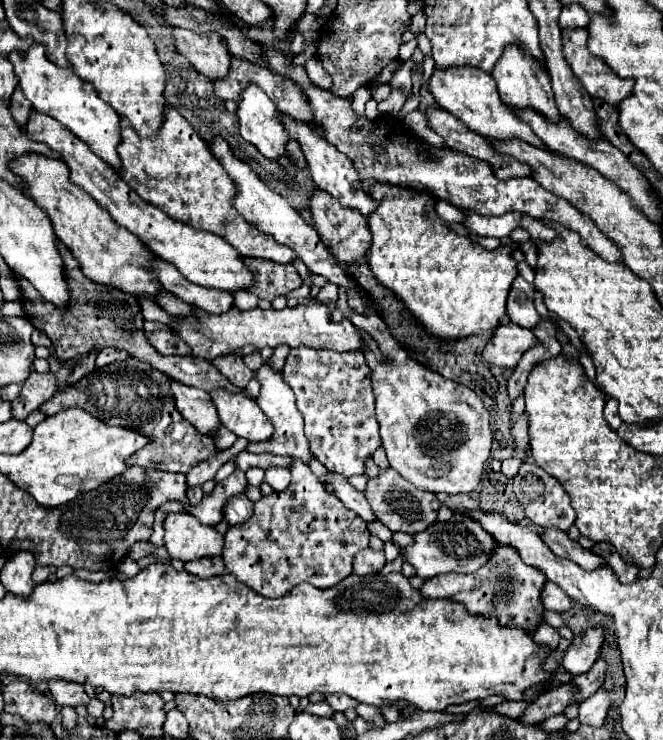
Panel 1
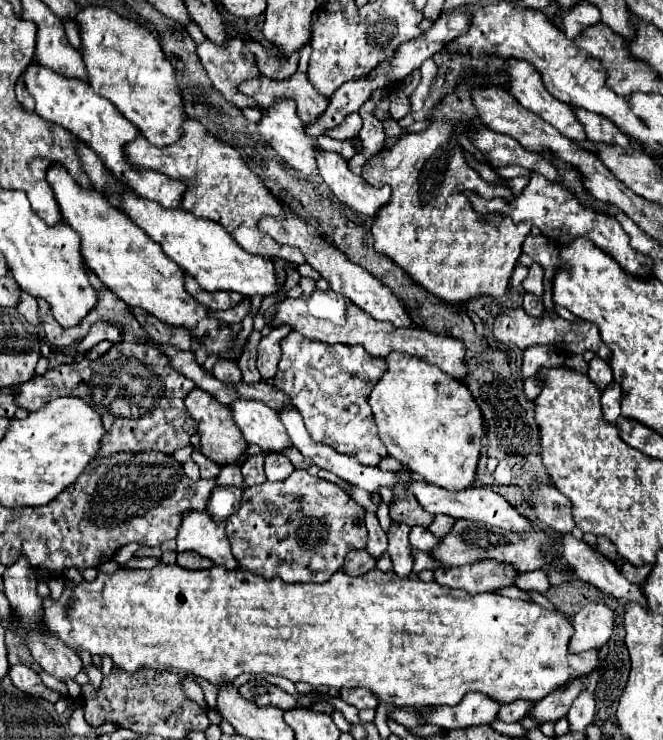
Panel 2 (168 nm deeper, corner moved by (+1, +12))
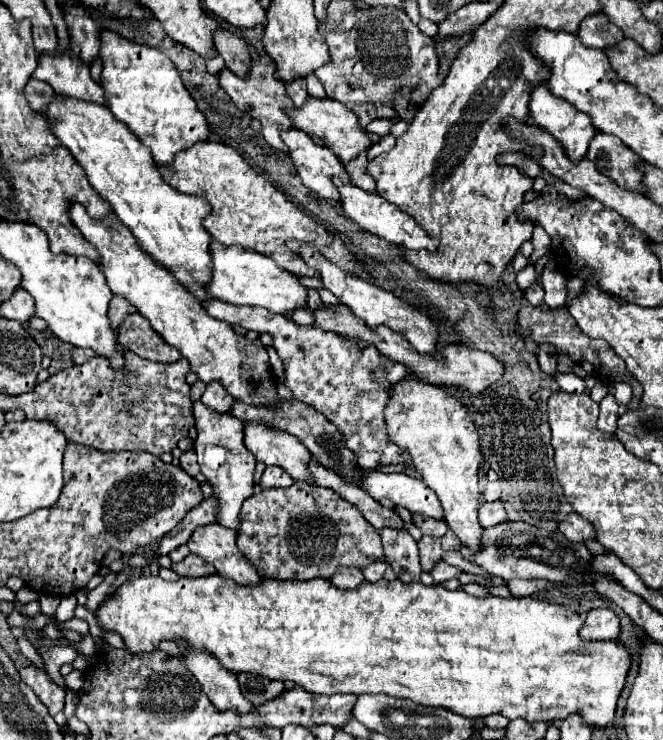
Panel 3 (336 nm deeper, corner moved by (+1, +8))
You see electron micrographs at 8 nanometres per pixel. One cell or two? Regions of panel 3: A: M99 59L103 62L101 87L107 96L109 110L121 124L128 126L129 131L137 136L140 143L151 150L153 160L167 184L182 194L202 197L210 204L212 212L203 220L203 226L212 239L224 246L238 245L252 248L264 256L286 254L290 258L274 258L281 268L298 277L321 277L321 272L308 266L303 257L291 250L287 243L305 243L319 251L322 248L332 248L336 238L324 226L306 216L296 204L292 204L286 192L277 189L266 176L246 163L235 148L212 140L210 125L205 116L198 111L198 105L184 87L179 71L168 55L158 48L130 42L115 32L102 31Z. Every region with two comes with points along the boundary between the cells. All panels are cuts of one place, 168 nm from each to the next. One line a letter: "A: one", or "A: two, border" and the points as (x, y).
A: two, border (211, 140), (198, 141), (181, 149), (174, 156), (170, 166), (159, 167)

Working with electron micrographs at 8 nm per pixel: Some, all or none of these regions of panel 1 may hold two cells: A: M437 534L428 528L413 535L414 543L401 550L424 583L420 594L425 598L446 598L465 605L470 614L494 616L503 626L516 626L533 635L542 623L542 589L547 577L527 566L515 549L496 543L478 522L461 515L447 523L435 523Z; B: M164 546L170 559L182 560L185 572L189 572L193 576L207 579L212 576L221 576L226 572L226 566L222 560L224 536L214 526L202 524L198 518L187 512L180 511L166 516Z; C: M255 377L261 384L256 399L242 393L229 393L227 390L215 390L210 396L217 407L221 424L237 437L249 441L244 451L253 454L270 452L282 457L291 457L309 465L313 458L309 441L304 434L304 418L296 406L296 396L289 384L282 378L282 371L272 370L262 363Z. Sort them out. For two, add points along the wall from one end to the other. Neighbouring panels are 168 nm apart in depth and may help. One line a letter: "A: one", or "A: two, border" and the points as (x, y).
A: two, border (496, 543), (489, 558), (474, 571), (468, 573), (443, 572), (428, 577), (425, 580)
B: two, border (221, 557), (218, 555), (198, 557), (184, 563)
C: two, border (256, 399), (260, 410), (272, 425), (273, 432), (265, 441), (249, 443)

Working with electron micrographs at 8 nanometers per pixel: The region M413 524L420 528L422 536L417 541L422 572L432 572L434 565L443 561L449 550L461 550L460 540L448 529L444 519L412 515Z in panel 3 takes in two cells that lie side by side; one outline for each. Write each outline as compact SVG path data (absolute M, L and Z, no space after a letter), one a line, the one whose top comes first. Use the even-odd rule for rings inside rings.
M412 515L413 524L420 528L422 534L432 537L444 537L449 530L444 519Z
M448 530L444 537L424 535L417 541L422 572L432 572L434 565L443 561L444 554L449 550L461 550L460 540Z

